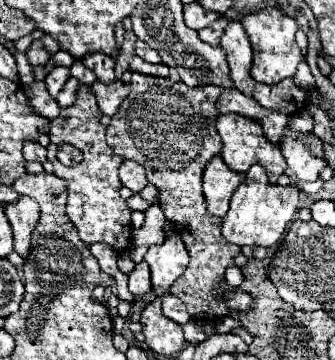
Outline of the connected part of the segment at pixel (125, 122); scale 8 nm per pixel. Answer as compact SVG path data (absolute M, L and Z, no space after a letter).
M132 73L130 93L118 107L116 115L112 115L106 129L108 145L116 155L134 159L146 167L148 181L158 189L158 205L166 219L172 221L190 253L190 265L172 285L172 295L182 299L188 313L200 321L220 319L228 311L248 311L254 301L242 291L228 293L224 301L218 301L212 295L214 285L224 281L226 267L234 265L234 257L240 253L240 247L222 237L222 219L208 213L206 199L202 195L202 171L222 149L222 139L214 125L220 115L216 101L222 91L224 87L216 85L186 87L184 83L172 83L170 79Z

